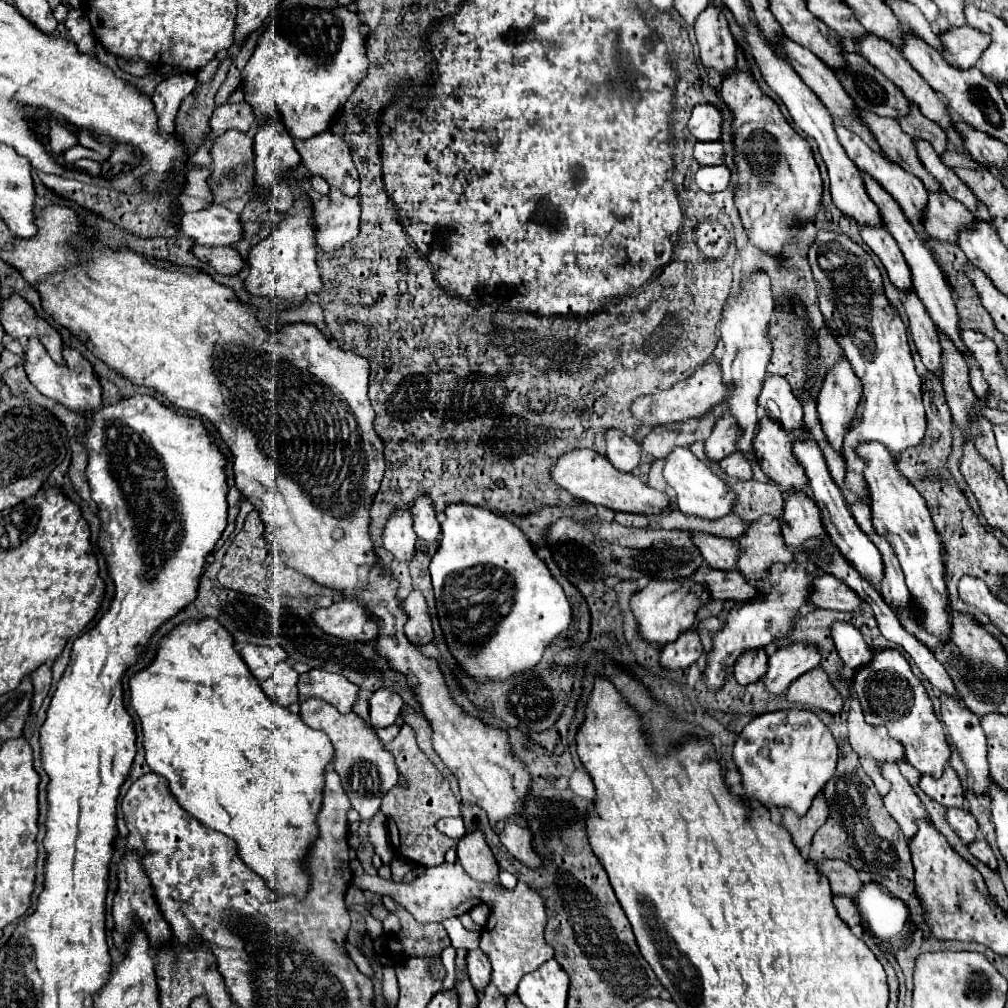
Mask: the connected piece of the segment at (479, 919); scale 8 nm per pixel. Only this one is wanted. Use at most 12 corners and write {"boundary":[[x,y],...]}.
{"boundary":[[478,905],[470,911],[470,917],[480,927],[486,923],[490,909]]}

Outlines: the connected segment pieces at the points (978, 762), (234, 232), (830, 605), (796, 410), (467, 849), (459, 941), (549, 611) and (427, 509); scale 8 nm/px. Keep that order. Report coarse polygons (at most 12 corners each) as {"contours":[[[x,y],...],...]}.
{"contours":[[[940,695],[948,727],[972,791],[990,803],[990,769],[980,717]],[[224,205],[184,213],[184,235],[196,245],[232,245],[238,215]],[[828,573],[814,579],[808,603],[864,611],[862,599]],[[768,375],[758,405],[782,427],[798,431],[802,405],[784,377]],[[480,831],[456,845],[472,879],[498,883],[500,867]],[[458,917],[441,922],[455,949],[479,947],[480,933]],[[448,505],[430,563],[476,683],[540,663],[570,603],[506,517]],[[426,497],[412,507],[414,531],[422,541],[436,541],[440,523]]]}

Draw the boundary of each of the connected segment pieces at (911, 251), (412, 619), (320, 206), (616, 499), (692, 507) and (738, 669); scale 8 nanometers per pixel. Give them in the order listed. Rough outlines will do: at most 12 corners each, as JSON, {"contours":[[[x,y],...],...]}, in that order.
{"contours":[[[862,173],[932,321],[964,353],[944,273],[902,209]],[[412,591],[402,601],[408,615],[406,637],[430,643],[434,633],[424,595]],[[338,189],[312,197],[316,241],[336,253],[358,235],[360,203]],[[592,449],[562,453],[550,477],[578,501],[654,515],[666,493]],[[674,447],[664,479],[680,511],[720,519],[732,489],[690,449]],[[764,649],[744,653],[734,665],[740,685],[756,683],[768,667]]]}

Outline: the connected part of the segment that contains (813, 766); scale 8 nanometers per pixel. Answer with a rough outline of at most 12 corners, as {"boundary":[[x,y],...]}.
{"boundary":[[806,709],[754,717],[734,745],[744,801],[798,817],[838,745]]}

